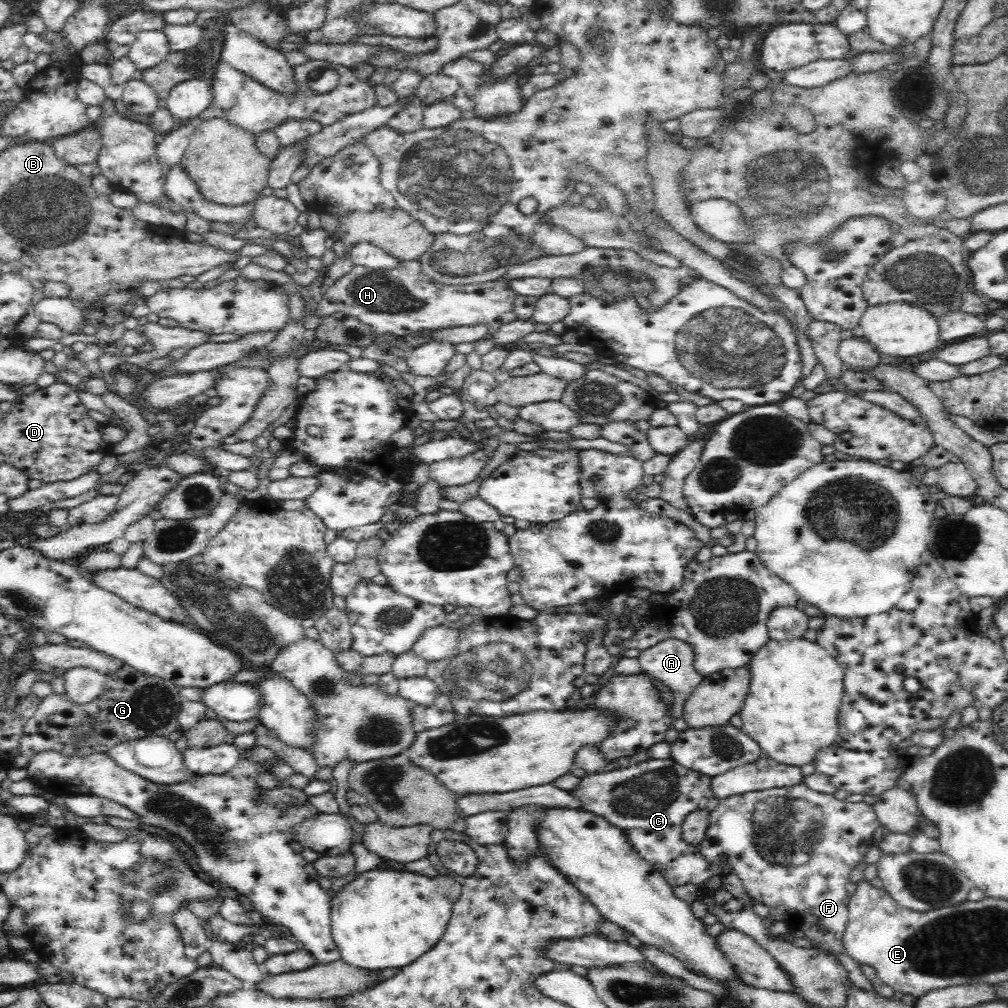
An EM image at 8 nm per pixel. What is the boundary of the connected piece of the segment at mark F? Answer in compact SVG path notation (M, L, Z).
M802 782L796 786L732 794L722 799L710 811L708 830L699 847L712 864L722 866L726 860L743 883L746 894L754 902L768 906L768 916L774 922L785 922L790 932L801 930L812 946L838 954L845 953L843 936L849 921L846 884L850 882L850 872L874 844L872 834L881 825L873 805L837 799L832 794L812 790Z

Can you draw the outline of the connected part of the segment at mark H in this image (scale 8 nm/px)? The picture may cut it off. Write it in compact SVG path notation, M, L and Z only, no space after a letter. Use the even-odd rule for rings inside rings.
M400 261L390 269L368 269L356 265L324 293L314 313L319 319L336 313L350 315L372 328L378 340L382 340L385 334L405 337L424 328L438 330L480 322L488 325L493 333L514 321L512 304L517 294L511 289L510 282L512 279L502 278L484 284L448 286L424 274L419 261Z

